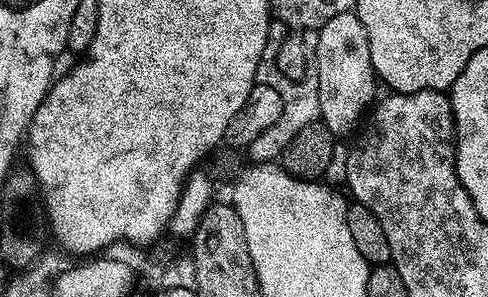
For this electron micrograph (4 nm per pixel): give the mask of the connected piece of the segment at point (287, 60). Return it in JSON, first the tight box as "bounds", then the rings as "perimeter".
{"bounds":[249,20,320,164],"perimeter":[[[278,20],[272,21],[265,44],[265,52],[259,58],[259,67],[255,73],[256,79],[262,85],[277,88],[277,92],[283,101],[281,116],[278,118],[277,124],[273,124],[273,128],[267,129],[266,132],[261,132],[261,136],[257,136],[257,140],[253,140],[253,144],[249,148],[249,154],[252,154],[255,157],[254,161],[259,164],[271,164],[282,159],[289,140],[293,140],[293,136],[297,136],[297,132],[301,132],[301,128],[305,128],[305,124],[320,121],[317,78],[309,76],[309,78],[301,79],[300,82],[294,82],[287,75],[290,70],[309,69],[310,71],[312,69],[316,35],[311,32],[304,33],[302,37],[299,37],[303,39],[295,38],[292,40],[291,46],[287,46],[291,34],[293,35],[292,27]]]}

